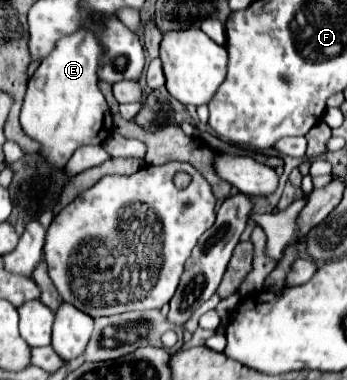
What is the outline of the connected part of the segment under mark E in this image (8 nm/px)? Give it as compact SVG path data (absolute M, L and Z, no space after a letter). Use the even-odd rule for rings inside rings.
M77 31L69 37L59 39L49 59L45 59L35 69L35 73L27 83L27 93L21 107L21 127L25 135L29 135L33 141L39 143L39 155L55 169L63 169L75 149L83 145L101 145L111 135L109 105L97 87L99 57L101 57L101 45L97 43L95 31Z

